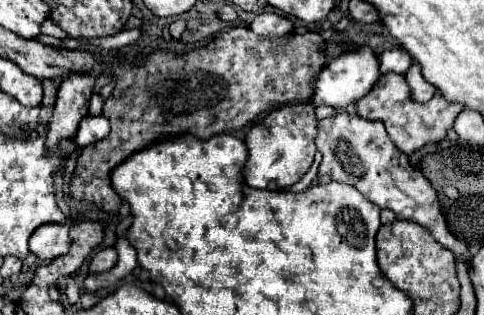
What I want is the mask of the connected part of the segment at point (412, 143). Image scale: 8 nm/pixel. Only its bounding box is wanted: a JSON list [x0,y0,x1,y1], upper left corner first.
[356,74,464,154]

